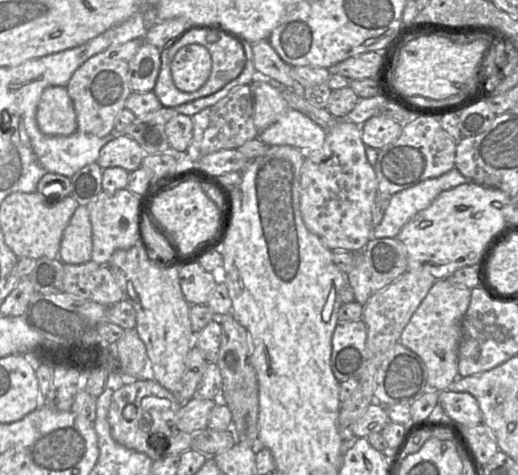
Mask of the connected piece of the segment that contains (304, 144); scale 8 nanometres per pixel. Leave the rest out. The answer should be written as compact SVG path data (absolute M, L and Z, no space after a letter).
M288 108L275 123L259 132L258 137L268 146L289 145L310 152L322 147L326 134L311 118Z

